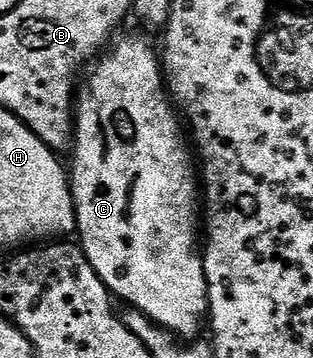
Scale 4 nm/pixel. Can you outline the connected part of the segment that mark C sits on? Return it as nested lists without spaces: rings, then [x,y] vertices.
[[[122,37],[115,42],[115,45],[117,44],[116,49],[115,45],[109,48],[87,70],[87,73],[89,72],[88,82],[85,85],[83,82],[82,88],[78,93],[78,100],[74,105],[74,144],[70,149],[70,154],[72,153],[70,184],[72,186],[72,202],[76,204],[76,233],[78,234],[78,244],[83,249],[86,259],[94,267],[96,274],[102,279],[102,283],[108,289],[109,293],[115,295],[119,300],[121,297],[122,300],[129,301],[132,304],[129,306],[135,312],[146,314],[155,325],[168,330],[169,333],[175,335],[177,338],[196,339],[199,338],[196,336],[199,335],[200,328],[203,325],[205,328],[206,318],[208,317],[208,284],[206,283],[206,275],[204,274],[204,254],[202,252],[201,242],[196,242],[198,169],[194,164],[194,153],[190,148],[190,141],[186,136],[185,126],[182,124],[181,118],[178,116],[177,110],[170,100],[170,94],[166,88],[166,78],[162,72],[162,61],[158,56],[157,50],[155,53],[148,46],[148,41],[144,37]]]

